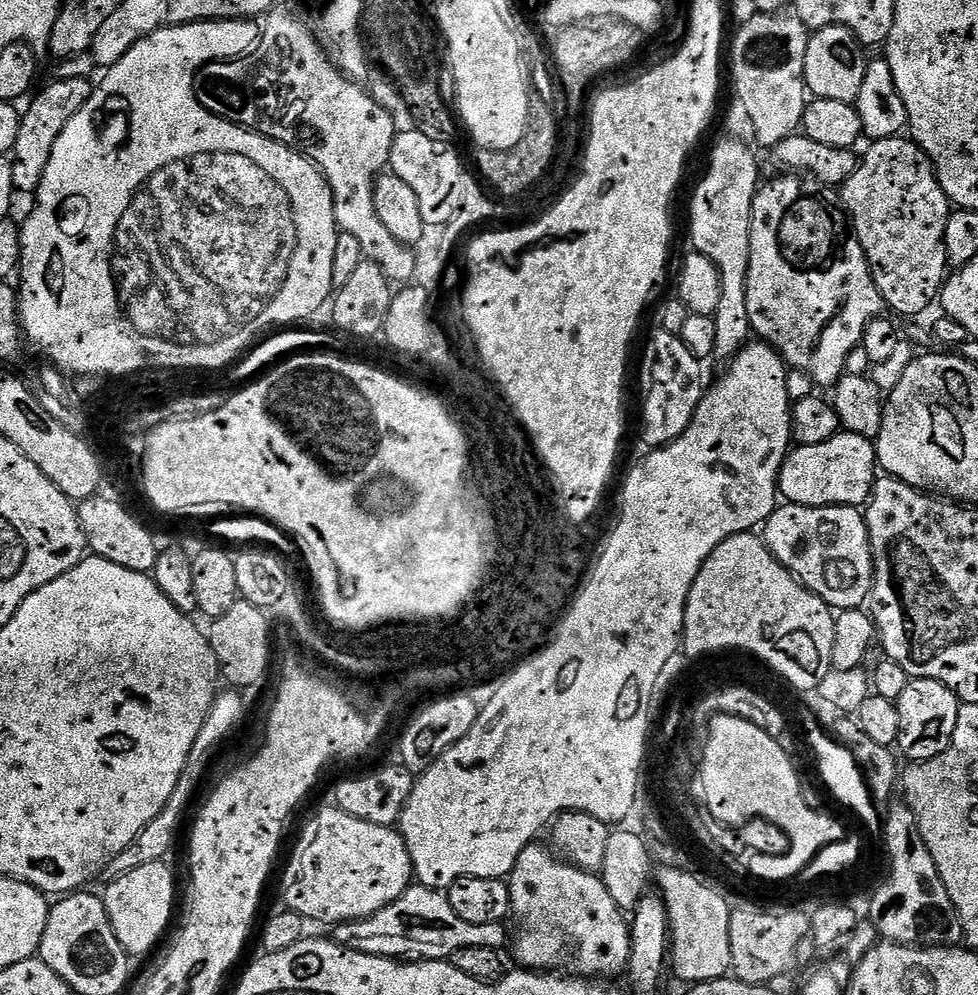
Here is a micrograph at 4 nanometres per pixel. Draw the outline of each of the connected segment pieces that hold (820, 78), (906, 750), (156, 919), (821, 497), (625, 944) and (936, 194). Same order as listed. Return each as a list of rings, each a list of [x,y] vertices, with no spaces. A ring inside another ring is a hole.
[[[844,24],[815,29],[806,46],[806,70],[804,87],[815,99],[830,98],[834,102],[855,104],[862,90],[862,78],[866,78],[869,57],[864,57],[865,45]]]
[[[909,679],[902,698],[896,700],[898,706],[898,752],[908,762],[919,762],[938,758],[950,746],[954,730],[958,726],[958,710],[961,700],[942,682]]]
[[[150,862],[150,866],[138,866],[122,878],[111,881],[102,892],[106,914],[110,914],[110,926],[118,934],[118,942],[133,957],[144,956],[164,936],[172,920],[172,903],[176,900],[176,880],[167,863]]]
[[[838,432],[834,438],[815,446],[795,447],[780,468],[779,495],[787,502],[821,507],[863,507],[871,499],[873,486],[878,478],[875,443],[853,432]]]
[[[534,842],[530,846],[526,846],[526,850],[522,850],[522,854],[518,854],[518,862],[512,867],[512,875],[507,877],[508,882],[508,889],[510,890],[510,902],[512,903],[512,911],[510,913],[511,919],[514,921],[516,919],[516,932],[514,928],[514,935],[511,937],[510,940],[510,949],[512,948],[512,952],[514,955],[516,955],[516,960],[521,969],[524,970],[531,970],[533,972],[547,972],[549,974],[563,974],[566,976],[575,976],[577,978],[608,978],[604,976],[616,976],[625,971],[628,966],[628,959],[630,958],[632,954],[632,933],[630,931],[630,924],[629,921],[626,919],[625,913],[620,909],[619,906],[616,905],[614,902],[614,898],[610,898],[610,890],[606,890],[606,886],[604,885],[603,879],[597,873],[595,872],[587,872],[586,870],[582,870],[581,868],[576,868],[572,864],[569,864],[567,862],[561,862],[547,847],[546,849],[543,848],[542,845],[540,845],[540,842]]]
[[[899,135],[891,136],[885,140],[871,141],[867,146],[869,147],[868,153],[866,153],[865,156],[861,155],[859,157],[854,174],[850,174],[848,181],[839,189],[840,198],[844,205],[844,210],[848,214],[850,227],[852,231],[856,233],[858,242],[862,242],[862,250],[866,254],[868,265],[872,271],[872,277],[878,286],[880,297],[883,298],[885,305],[887,305],[891,311],[893,308],[893,310],[897,312],[897,314],[895,313],[897,317],[916,316],[919,312],[926,311],[931,304],[935,305],[937,303],[940,289],[943,288],[944,281],[950,272],[950,265],[946,258],[946,246],[944,245],[944,235],[946,234],[946,222],[948,221],[948,214],[950,211],[950,201],[948,195],[945,194],[942,190],[942,186],[938,182],[936,170],[932,166],[932,159],[916,145],[915,140]]]

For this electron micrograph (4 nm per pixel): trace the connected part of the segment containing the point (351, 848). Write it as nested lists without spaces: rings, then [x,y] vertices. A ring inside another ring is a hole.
[[[324,808],[308,828],[312,836],[304,832],[292,857],[288,860],[288,869],[284,872],[284,900],[287,911],[297,912],[305,921],[317,920],[320,924],[335,926],[348,920],[365,920],[378,910],[390,906],[407,888],[414,883],[412,859],[404,837],[395,827],[374,826],[374,822],[362,822],[362,818],[350,818],[340,808]]]

